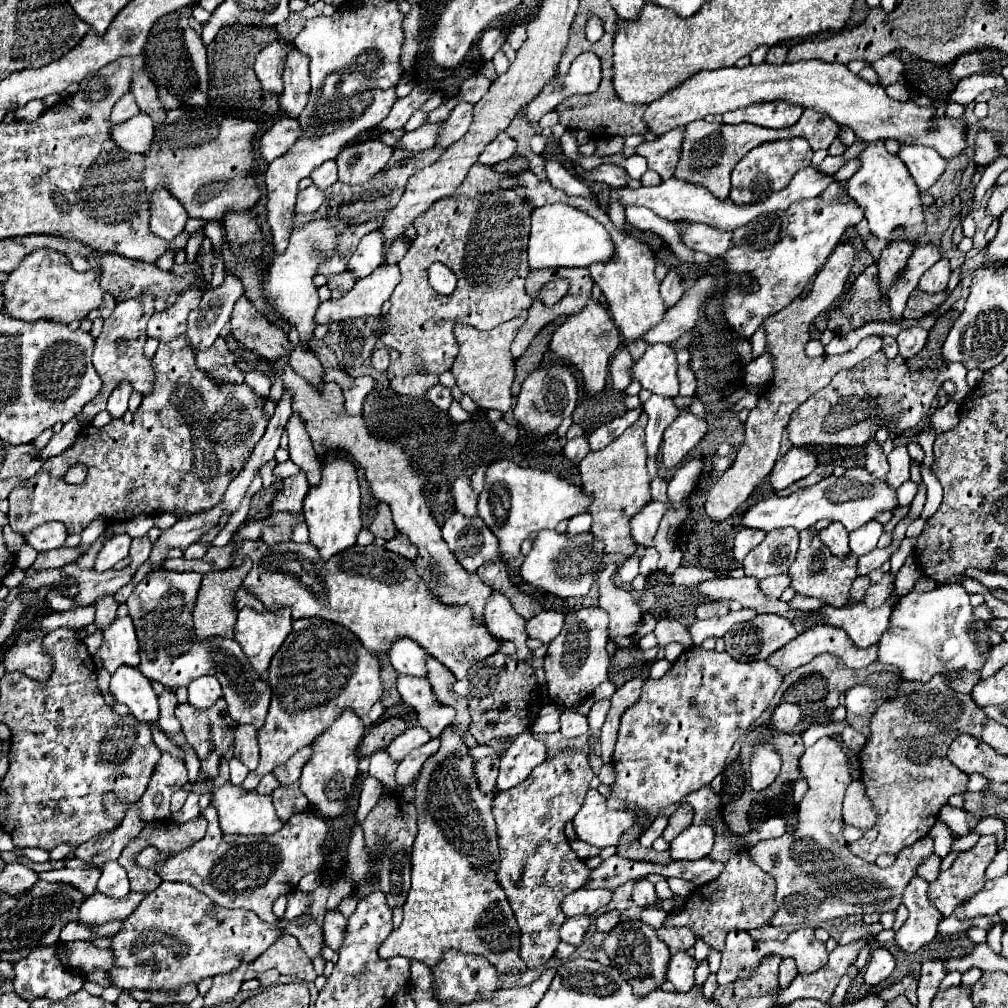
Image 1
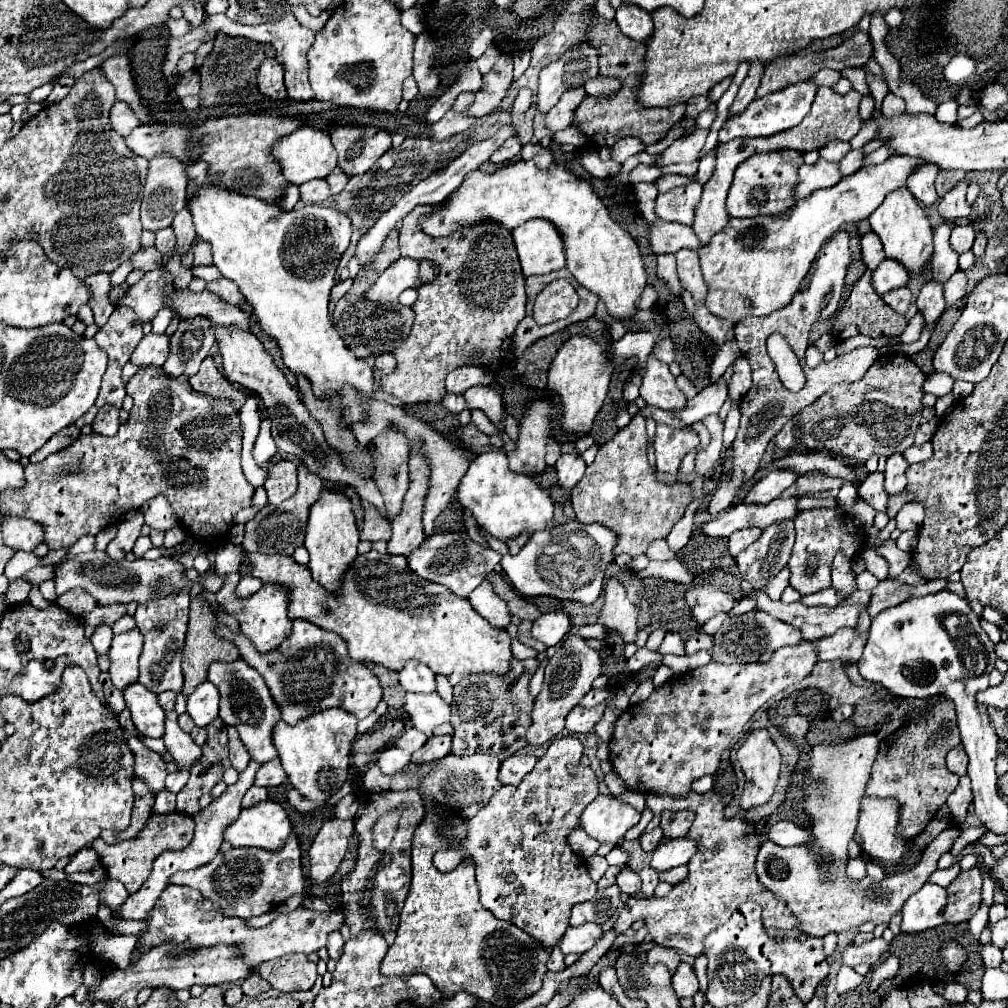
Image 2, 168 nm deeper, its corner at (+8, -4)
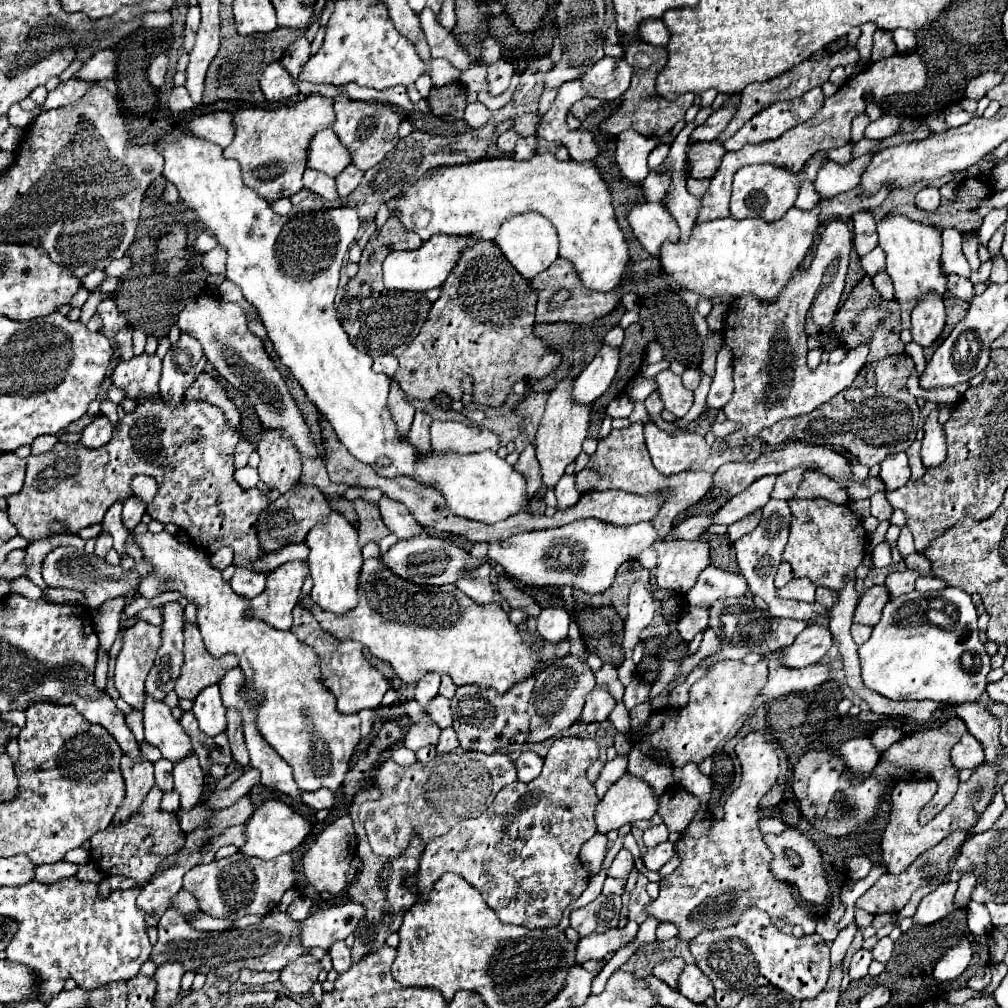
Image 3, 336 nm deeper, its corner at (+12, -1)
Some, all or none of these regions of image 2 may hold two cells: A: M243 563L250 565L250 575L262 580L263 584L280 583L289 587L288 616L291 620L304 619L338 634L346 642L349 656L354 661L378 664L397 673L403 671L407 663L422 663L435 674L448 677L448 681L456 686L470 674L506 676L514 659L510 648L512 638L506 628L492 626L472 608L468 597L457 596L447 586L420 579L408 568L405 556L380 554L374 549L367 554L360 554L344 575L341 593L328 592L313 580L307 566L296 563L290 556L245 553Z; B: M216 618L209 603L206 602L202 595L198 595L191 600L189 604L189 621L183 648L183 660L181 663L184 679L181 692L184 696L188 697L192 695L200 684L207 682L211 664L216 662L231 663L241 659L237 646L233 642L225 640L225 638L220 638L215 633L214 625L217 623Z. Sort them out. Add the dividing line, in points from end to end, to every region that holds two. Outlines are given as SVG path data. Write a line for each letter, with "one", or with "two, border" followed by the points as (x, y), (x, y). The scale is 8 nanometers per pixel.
A: one
B: one

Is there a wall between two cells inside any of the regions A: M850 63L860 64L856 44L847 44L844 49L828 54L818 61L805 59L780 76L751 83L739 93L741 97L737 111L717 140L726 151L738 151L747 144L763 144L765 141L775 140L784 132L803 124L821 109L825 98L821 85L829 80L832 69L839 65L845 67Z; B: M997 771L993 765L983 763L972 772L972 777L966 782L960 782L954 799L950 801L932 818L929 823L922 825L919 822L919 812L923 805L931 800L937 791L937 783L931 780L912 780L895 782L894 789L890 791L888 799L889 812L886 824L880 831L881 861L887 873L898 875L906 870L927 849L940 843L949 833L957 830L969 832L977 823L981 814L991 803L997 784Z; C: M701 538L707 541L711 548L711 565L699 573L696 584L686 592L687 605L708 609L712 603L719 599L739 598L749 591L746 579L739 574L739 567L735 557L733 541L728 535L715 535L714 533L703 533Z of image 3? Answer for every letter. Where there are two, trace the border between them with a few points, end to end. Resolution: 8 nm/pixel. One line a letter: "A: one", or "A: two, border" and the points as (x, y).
A: two, border (820, 87), (812, 87), (798, 97), (771, 102), (753, 115), (722, 143)
B: one
C: two, border (711, 565), (720, 569), (738, 572)

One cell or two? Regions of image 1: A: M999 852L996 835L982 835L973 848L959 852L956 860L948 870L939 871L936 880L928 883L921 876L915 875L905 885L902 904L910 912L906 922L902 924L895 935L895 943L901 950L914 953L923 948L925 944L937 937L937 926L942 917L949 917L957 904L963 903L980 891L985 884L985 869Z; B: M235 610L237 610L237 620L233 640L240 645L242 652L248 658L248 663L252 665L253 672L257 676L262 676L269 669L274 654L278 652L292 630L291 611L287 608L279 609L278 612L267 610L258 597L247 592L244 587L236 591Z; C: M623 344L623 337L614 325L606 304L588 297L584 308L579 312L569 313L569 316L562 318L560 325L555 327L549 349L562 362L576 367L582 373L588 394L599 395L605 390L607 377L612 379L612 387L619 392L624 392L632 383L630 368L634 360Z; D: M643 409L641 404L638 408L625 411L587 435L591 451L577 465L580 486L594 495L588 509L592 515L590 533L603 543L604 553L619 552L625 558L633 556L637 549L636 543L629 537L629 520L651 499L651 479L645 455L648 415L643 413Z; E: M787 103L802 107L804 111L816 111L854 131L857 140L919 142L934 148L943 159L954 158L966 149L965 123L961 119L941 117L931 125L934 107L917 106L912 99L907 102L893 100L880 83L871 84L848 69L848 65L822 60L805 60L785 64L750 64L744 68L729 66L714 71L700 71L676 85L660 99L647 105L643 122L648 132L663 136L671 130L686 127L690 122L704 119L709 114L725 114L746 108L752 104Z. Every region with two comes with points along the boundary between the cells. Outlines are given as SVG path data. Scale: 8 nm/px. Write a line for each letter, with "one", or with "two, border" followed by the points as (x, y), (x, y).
A: two, border (929, 883), (926, 891), (927, 898), (942, 916)
B: two, border (237, 611), (245, 606), (249, 606), (258, 612), (267, 611)
C: two, border (622, 344), (608, 361), (609, 376)
D: two, border (642, 413), (619, 436), (614, 437), (600, 449), (591, 451)
E: one

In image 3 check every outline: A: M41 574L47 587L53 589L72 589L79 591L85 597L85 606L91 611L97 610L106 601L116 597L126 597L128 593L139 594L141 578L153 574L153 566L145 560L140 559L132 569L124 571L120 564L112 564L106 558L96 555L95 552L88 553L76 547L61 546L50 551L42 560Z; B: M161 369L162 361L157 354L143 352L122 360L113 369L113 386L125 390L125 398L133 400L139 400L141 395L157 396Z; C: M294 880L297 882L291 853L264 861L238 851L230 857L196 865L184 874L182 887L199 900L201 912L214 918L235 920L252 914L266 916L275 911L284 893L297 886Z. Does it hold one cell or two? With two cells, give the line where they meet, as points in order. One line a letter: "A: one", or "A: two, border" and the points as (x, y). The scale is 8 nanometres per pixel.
A: one
B: one
C: one

